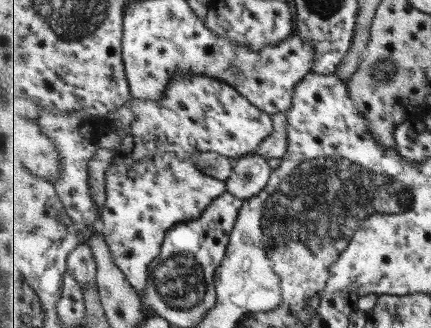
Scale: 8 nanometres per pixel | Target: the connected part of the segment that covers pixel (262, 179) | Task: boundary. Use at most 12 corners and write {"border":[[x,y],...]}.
{"border":[[255,153],[234,160],[227,192],[245,201],[273,169]]}

